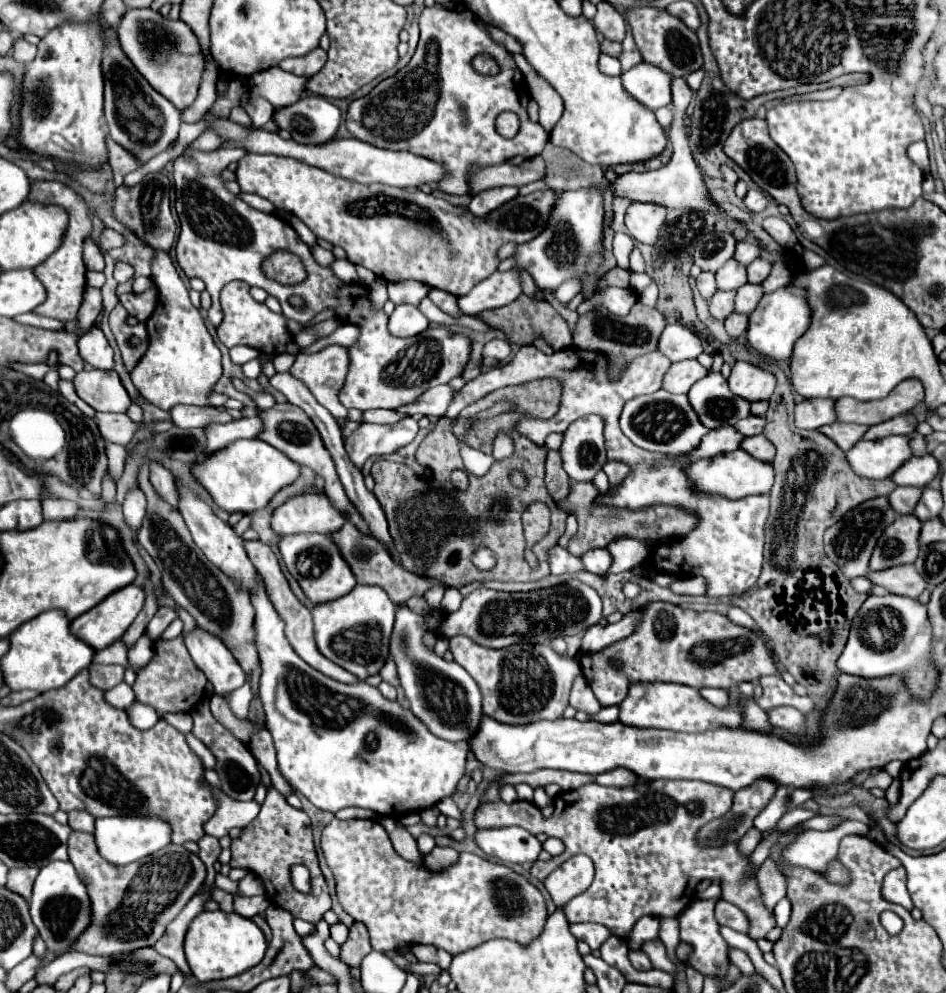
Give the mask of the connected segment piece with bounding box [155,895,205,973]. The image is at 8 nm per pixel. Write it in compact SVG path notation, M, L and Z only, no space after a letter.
M201 895L193 897L193 899L185 905L185 909L167 925L165 935L155 943L155 949L157 949L161 955L173 959L185 973L189 973L189 971L187 971L185 953L183 953L183 937L185 937L185 933L187 933L189 923L203 911L203 903L205 903L205 897L201 897Z

